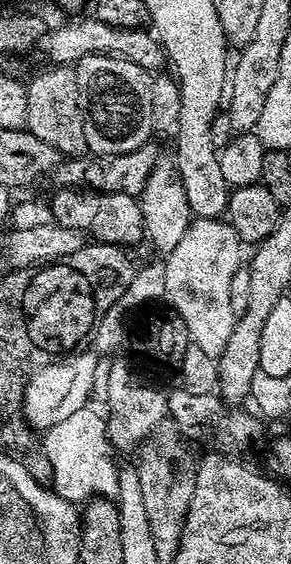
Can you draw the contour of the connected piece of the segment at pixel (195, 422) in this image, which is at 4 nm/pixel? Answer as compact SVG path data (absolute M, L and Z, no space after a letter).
M177 386L175 390L169 390L167 395L168 417L188 441L201 440L211 434L214 449L218 453L237 458L263 434L264 423L254 413L251 415L243 411L243 408L227 409L226 403L216 393L191 393L182 386Z

